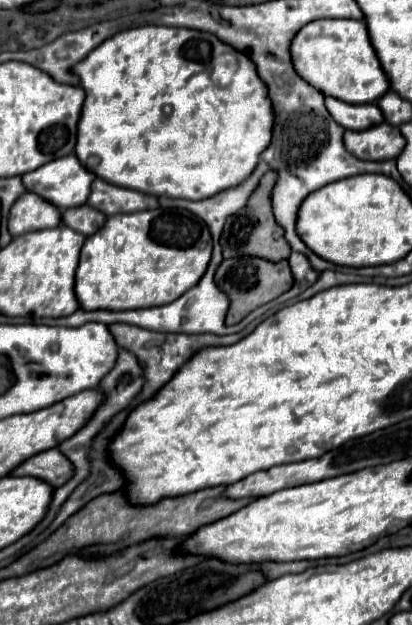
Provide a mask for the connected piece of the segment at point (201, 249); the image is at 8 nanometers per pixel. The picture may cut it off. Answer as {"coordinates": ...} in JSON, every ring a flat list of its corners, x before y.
{"coordinates":[[153,209,153,211,139,211,127,215,109,217,99,229,87,237,81,249,81,261,77,267,75,277,75,295,81,303,81,309,143,309,143,307,157,307,167,305,181,297,187,289,191,289,205,273,207,263,211,259,211,235,203,221,181,209]]}

